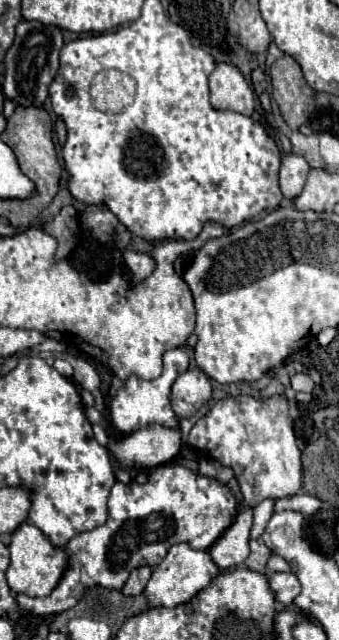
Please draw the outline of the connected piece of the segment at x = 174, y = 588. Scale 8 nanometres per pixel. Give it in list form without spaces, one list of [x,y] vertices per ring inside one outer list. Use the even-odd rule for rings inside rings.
[[[177,543],[173,545],[165,559],[153,569],[153,575],[145,587],[145,595],[149,599],[151,605],[159,607],[175,607],[179,603],[189,601],[197,591],[201,591],[203,587],[207,587],[211,583],[213,577],[217,577],[219,569],[215,565],[215,561],[209,557],[209,551],[195,551],[185,543]]]

